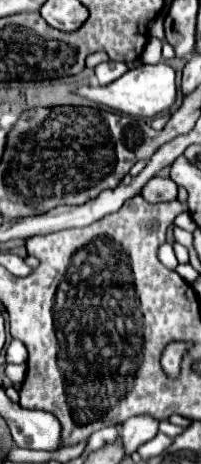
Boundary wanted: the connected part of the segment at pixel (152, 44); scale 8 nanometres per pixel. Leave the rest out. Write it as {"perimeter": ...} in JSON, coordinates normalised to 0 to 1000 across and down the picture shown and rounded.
{"perimeter":[[[746,80],[711,116],[701,119],[701,134],[716,138],[781,138],[801,127],[806,88],[791,84]]]}

